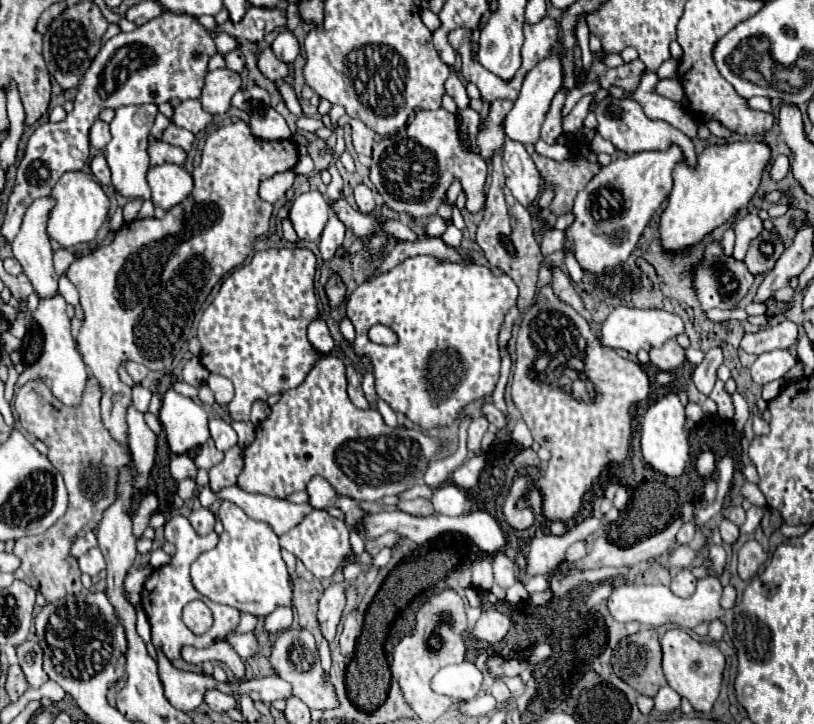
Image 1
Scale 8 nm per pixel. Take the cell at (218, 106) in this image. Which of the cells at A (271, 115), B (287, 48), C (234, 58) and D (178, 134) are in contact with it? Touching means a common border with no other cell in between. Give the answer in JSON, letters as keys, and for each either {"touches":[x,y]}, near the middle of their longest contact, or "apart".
{"A":{"touches":[233,95]},"B":"apart","C":{"touches":[231,70]},"D":"apart"}

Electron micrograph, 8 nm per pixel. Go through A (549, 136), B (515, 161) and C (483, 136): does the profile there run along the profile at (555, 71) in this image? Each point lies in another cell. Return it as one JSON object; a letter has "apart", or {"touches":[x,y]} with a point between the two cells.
{"A":{"touches":[547,111]},"B":{"touches":[515,140]},"C":{"touches":[504,120]}}

